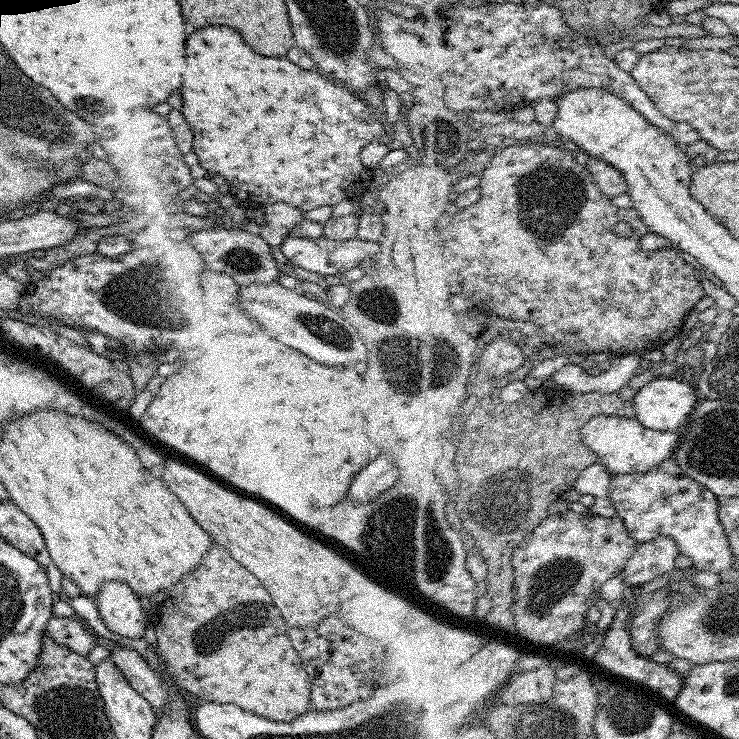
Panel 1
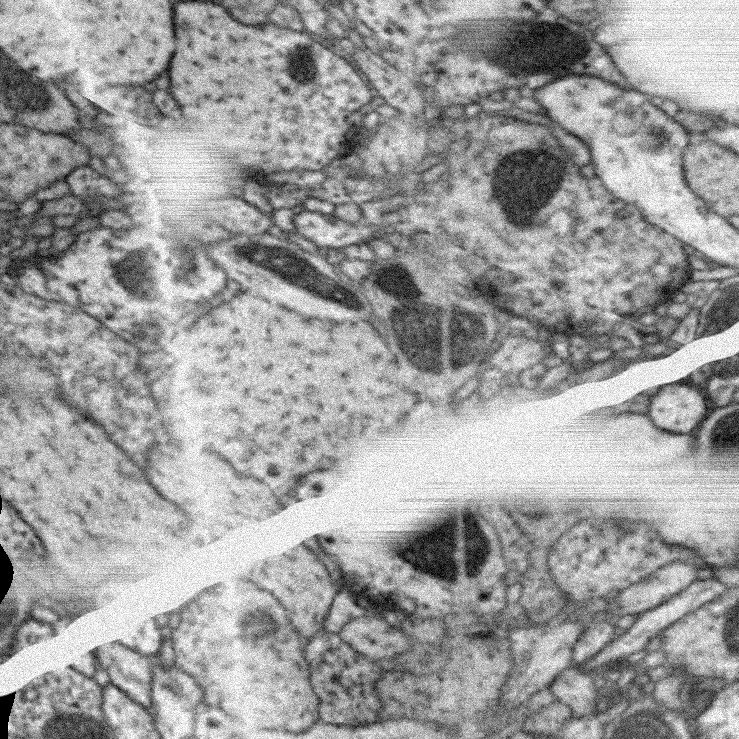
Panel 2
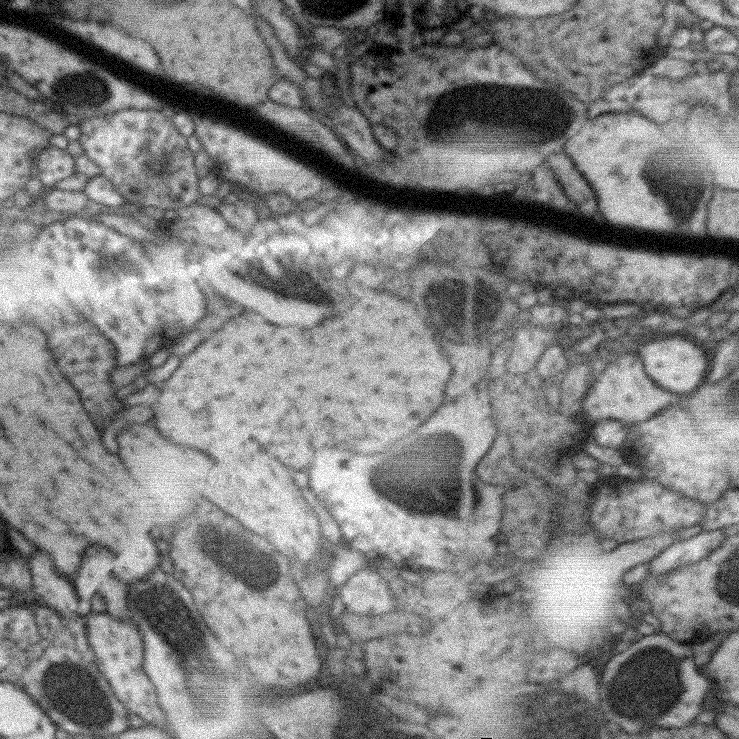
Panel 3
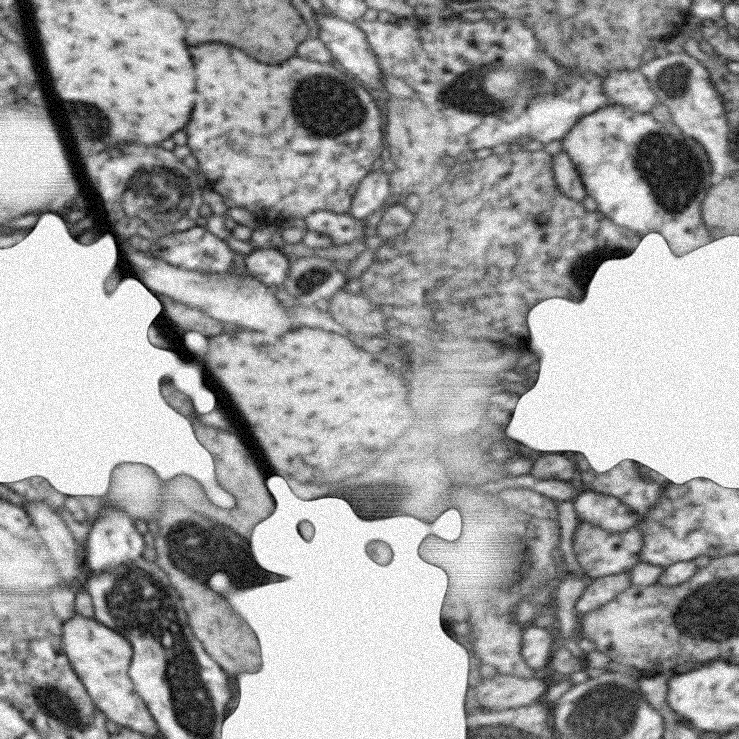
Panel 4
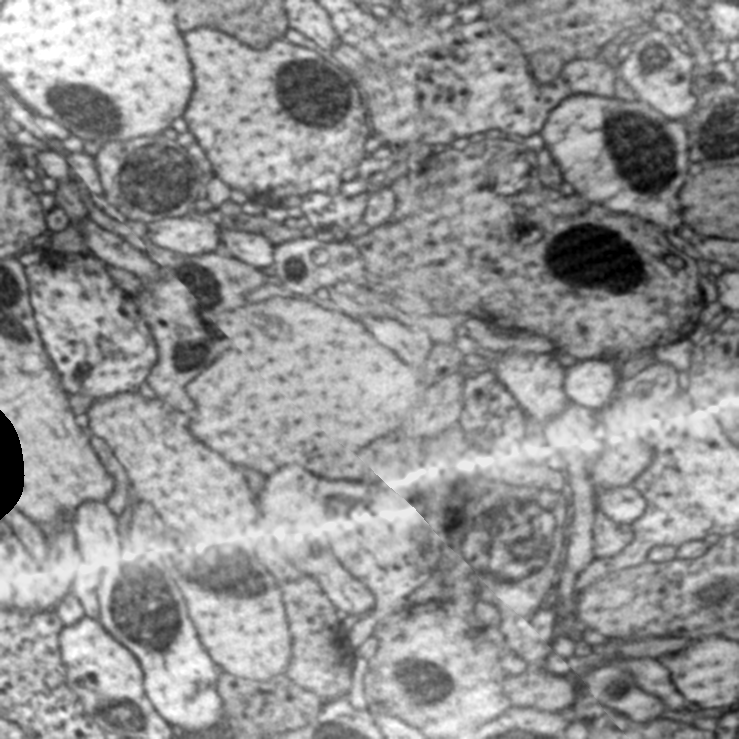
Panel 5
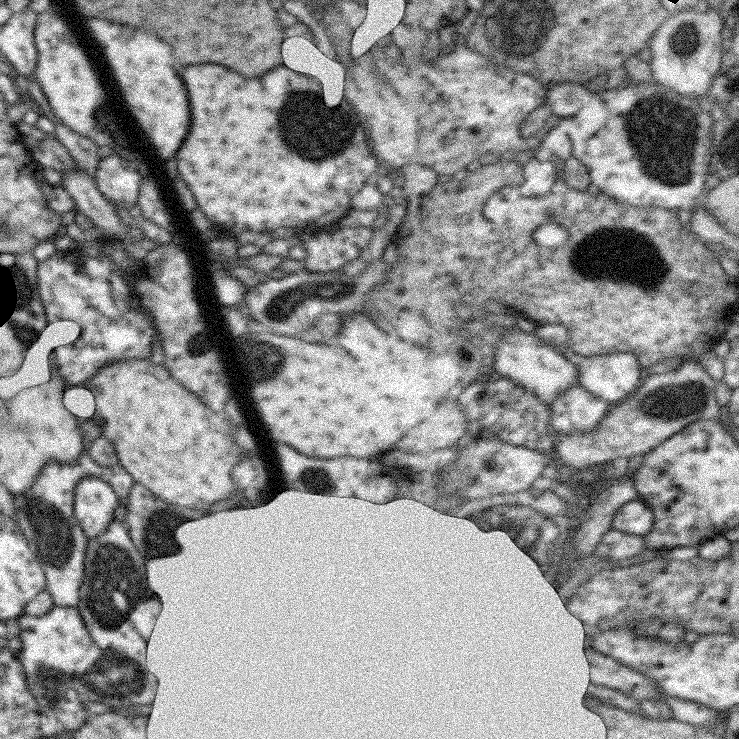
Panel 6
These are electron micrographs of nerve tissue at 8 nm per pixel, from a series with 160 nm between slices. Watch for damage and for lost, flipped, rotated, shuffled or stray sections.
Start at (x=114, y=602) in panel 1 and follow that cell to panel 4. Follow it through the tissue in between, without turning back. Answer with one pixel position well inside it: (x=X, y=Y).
(x=112, y=541)

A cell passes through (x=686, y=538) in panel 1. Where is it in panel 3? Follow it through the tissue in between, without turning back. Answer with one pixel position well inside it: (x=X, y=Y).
(x=670, y=449)

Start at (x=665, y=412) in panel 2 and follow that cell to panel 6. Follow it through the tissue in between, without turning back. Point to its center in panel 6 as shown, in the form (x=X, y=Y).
(x=614, y=376)

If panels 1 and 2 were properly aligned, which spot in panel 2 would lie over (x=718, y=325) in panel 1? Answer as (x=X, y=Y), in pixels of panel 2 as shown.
(x=701, y=293)

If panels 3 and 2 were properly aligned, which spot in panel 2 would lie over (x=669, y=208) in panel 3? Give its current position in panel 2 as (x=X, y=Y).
(x=649, y=164)

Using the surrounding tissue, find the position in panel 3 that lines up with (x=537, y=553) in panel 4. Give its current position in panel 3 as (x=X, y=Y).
(x=577, y=519)

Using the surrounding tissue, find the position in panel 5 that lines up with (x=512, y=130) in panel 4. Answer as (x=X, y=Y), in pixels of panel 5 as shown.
(x=491, y=118)

